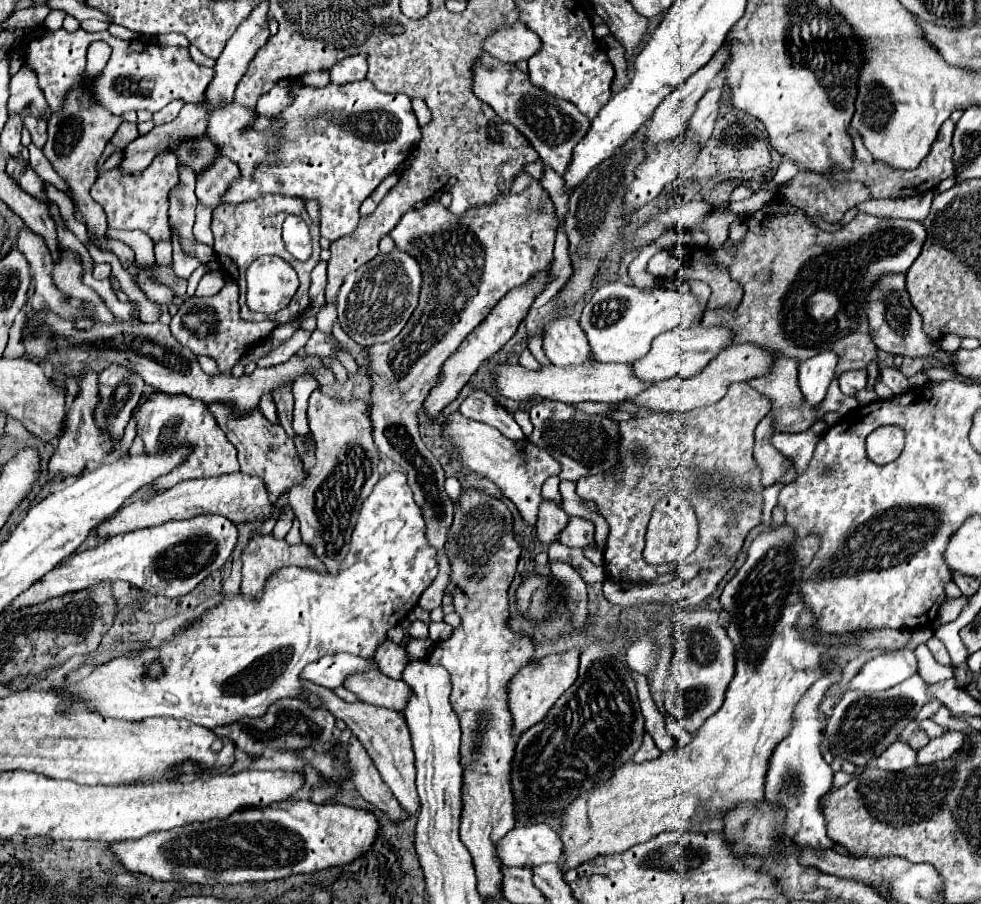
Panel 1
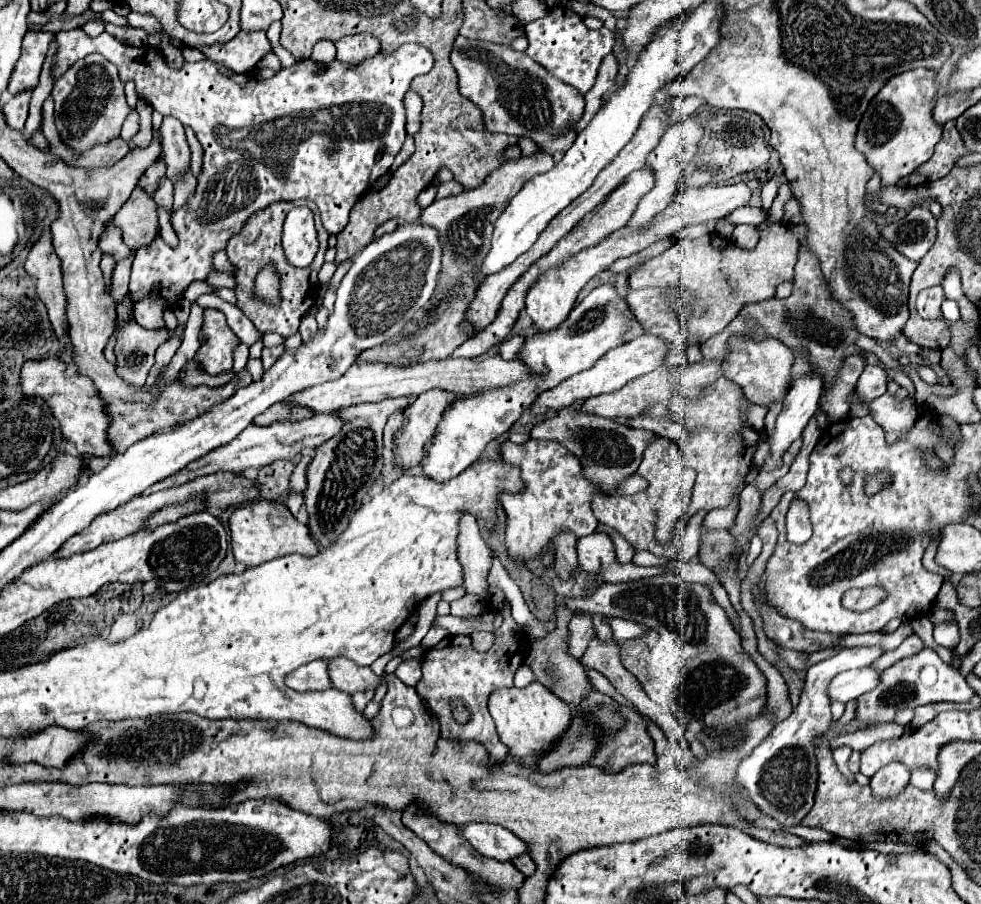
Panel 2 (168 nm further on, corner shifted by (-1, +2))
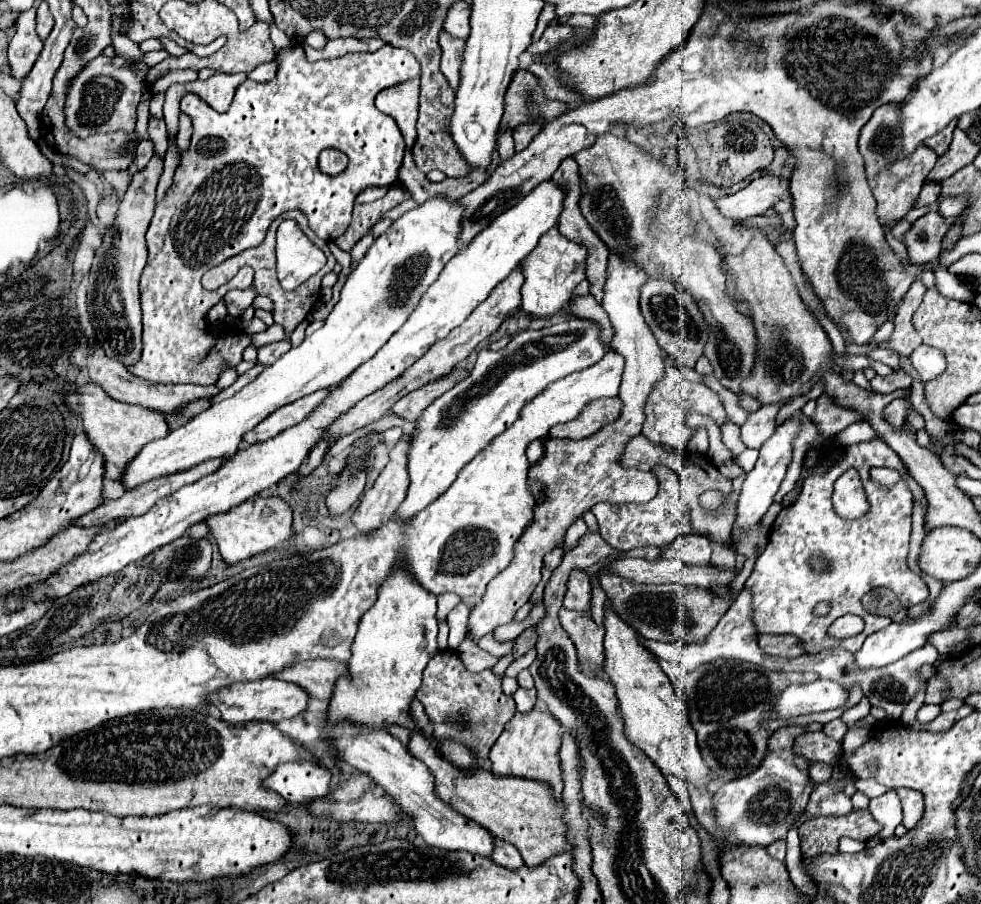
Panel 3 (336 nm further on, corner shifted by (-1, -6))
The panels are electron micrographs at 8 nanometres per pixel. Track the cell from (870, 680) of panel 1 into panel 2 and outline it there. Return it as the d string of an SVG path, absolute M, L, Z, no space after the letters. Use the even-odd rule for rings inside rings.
M873 667L843 671L827 687L829 699L831 701L841 701L841 703L853 701L859 695L871 691L879 683L879 675L881 675L881 671L875 671Z

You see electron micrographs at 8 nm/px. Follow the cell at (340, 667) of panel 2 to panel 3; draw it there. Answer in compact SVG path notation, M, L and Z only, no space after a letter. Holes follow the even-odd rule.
M303 661L297 665L291 665L291 669L285 669L279 679L295 681L303 689L307 689L313 697L329 703L331 693L335 689L335 683L347 673L347 665L339 661Z

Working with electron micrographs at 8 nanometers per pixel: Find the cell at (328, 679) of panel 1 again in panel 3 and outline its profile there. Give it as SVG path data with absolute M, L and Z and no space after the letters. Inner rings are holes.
M267 677L263 681L245 681L239 685L231 685L219 693L211 695L211 705L215 705L221 711L221 719L227 723L247 723L247 721L281 721L295 717L307 709L309 693L297 683L281 681Z

